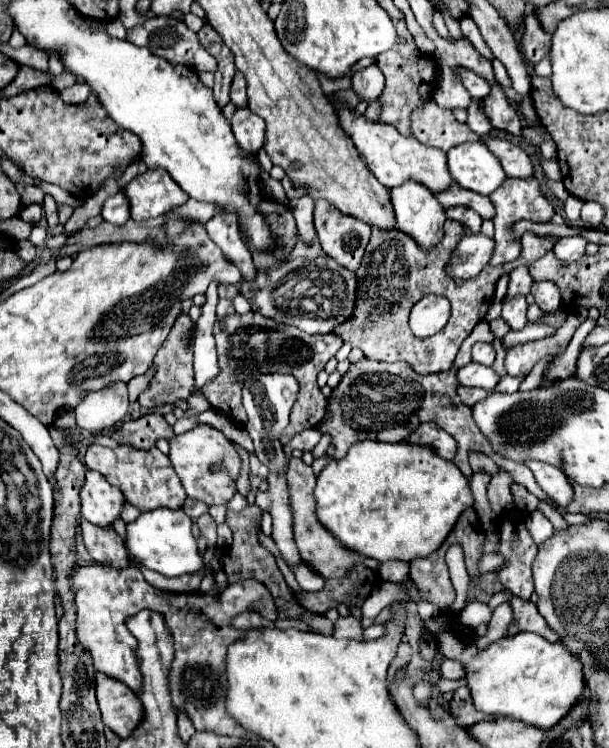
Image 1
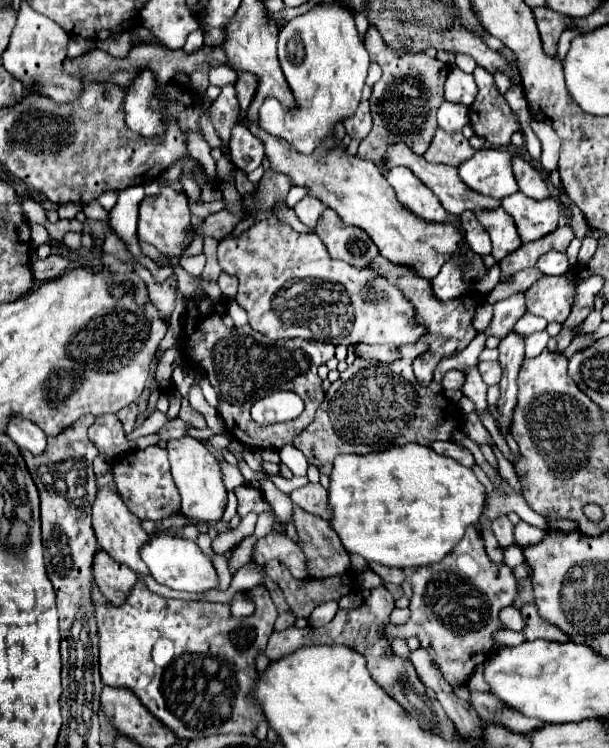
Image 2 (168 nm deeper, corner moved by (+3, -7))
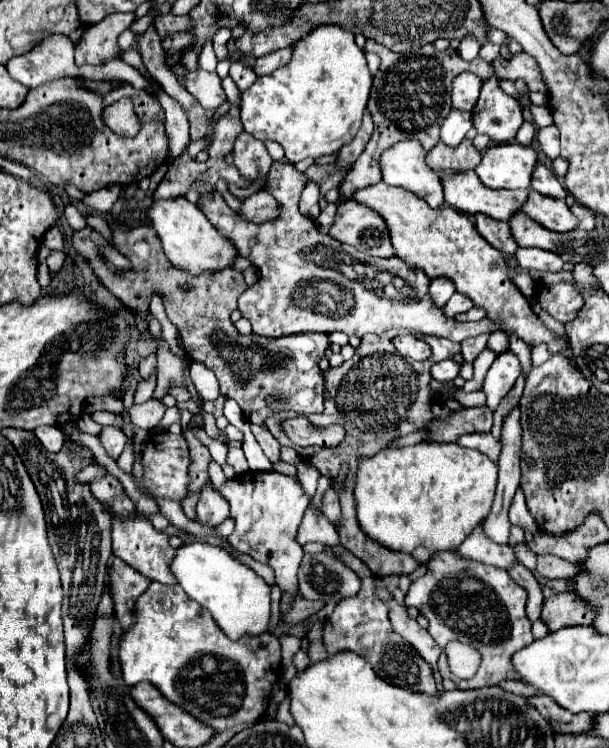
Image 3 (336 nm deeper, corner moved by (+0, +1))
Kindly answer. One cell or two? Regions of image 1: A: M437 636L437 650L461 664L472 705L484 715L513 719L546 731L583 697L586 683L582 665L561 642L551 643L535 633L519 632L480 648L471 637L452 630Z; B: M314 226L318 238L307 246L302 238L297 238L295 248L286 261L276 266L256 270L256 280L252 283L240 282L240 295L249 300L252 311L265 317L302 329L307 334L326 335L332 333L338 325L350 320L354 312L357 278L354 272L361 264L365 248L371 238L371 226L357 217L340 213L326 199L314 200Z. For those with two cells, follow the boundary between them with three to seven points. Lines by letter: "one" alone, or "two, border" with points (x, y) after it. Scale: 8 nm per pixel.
A: one
B: two, border (317, 238), (321, 249), (326, 254), (353, 272)

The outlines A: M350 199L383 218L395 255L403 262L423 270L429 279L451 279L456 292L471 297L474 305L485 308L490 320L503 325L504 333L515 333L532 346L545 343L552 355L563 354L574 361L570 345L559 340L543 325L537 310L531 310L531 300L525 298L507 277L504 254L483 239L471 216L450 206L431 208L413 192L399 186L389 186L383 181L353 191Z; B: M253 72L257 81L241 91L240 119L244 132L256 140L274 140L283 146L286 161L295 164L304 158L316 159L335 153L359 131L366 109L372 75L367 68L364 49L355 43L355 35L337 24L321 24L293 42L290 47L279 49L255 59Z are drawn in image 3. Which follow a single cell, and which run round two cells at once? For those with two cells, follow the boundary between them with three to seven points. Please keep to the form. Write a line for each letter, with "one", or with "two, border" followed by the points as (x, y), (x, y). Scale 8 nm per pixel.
A: one
B: two, border (290, 47), (290, 57), (284, 65), (267, 75), (260, 75), (258, 77)

